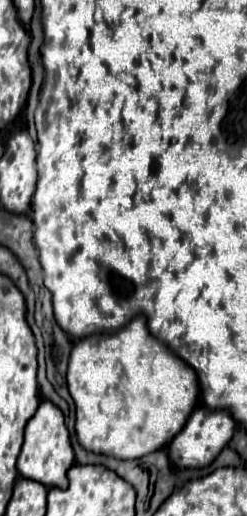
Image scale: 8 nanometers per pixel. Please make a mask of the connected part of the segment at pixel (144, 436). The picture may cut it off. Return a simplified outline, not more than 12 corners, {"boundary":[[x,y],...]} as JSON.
{"boundary":[[145,316],[77,340],[79,444],[125,460],[165,448],[197,374]]}

